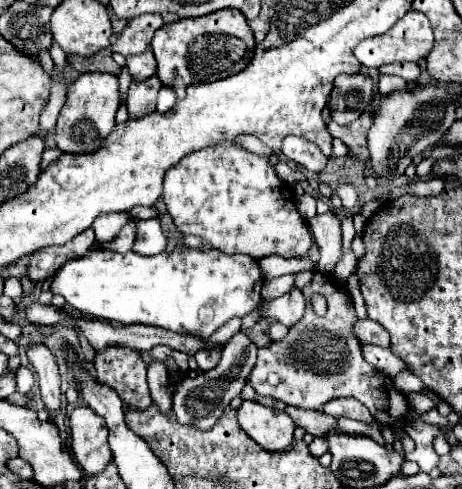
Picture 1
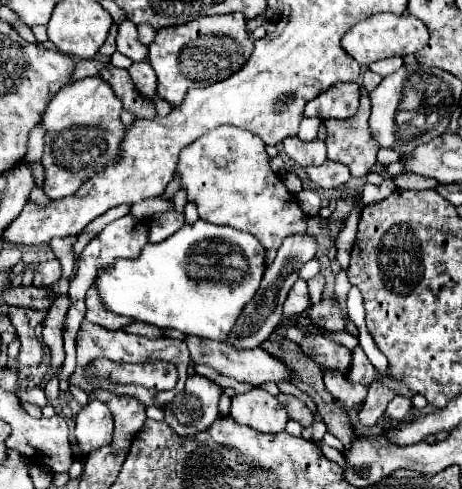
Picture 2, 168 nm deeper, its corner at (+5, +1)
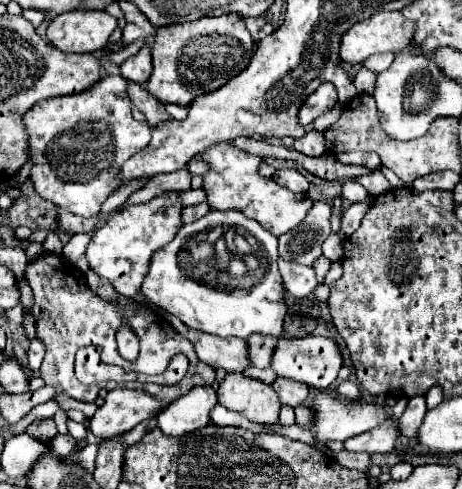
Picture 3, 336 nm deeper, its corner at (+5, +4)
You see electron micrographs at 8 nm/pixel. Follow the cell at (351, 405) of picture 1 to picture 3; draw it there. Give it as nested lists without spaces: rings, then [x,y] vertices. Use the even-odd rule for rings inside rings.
[[[307,334],[303,338],[283,338],[277,342],[275,350],[273,350],[273,358],[271,358],[271,368],[285,378],[291,380],[299,380],[305,382],[313,388],[329,388],[339,374],[343,360],[341,360],[341,352],[337,348],[337,344],[329,338],[323,336],[315,336],[315,334]]]

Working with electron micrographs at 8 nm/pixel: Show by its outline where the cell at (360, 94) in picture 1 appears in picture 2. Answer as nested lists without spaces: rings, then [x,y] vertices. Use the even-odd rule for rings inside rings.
[[[335,83],[331,89],[319,93],[319,97],[311,99],[305,107],[307,117],[319,119],[349,119],[359,105],[359,83]]]

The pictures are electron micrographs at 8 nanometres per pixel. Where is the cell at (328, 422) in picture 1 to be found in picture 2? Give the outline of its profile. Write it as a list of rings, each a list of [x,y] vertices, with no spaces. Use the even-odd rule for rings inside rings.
[[[279,393],[279,401],[281,401],[281,405],[287,409],[287,413],[289,413],[289,417],[291,417],[293,421],[301,423],[303,427],[311,427],[311,425],[315,423],[315,415],[313,415],[299,399]]]

